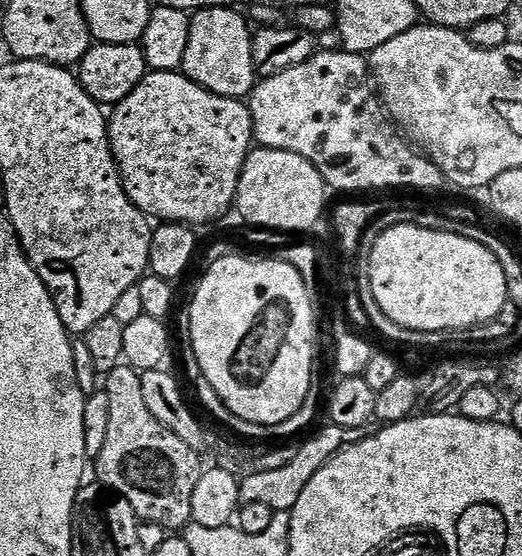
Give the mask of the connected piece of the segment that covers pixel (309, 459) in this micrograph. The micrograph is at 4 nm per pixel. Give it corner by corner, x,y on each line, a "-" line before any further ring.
331,422
328,427
322,427
315,433
314,439
310,439
306,444
298,447
296,457
288,461
288,465
283,465
281,469
264,469
263,471
251,470
247,479
243,478
239,482
240,497
242,503
251,503
256,501
263,505
272,505
275,513
279,511
293,511
296,501
300,501
300,493
304,493
308,481
332,461
346,447
356,445
360,441
368,441
368,437
376,437
380,429
377,422
364,424
360,428
342,428
340,425

